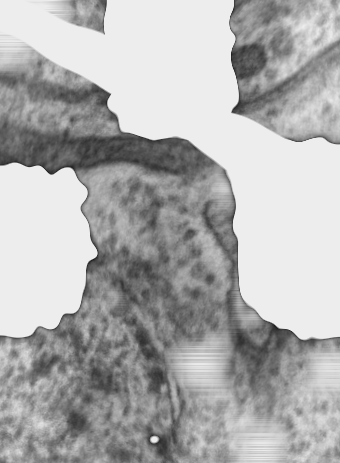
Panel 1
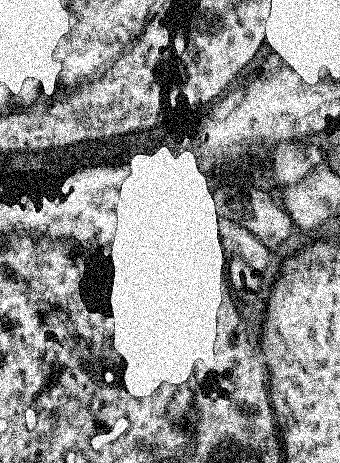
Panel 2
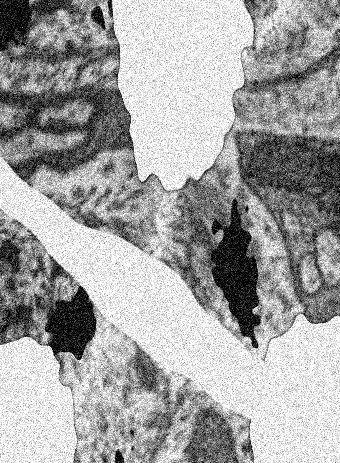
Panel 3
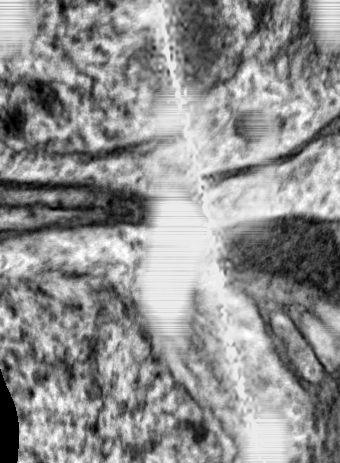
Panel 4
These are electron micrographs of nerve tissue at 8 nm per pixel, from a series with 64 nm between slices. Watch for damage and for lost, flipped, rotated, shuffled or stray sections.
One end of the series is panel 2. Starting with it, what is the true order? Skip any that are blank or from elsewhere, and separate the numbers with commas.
2, 1, 4, 3

